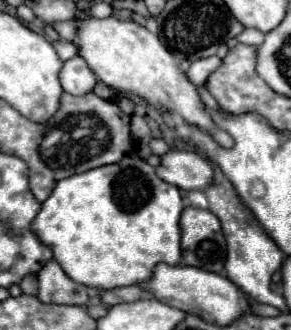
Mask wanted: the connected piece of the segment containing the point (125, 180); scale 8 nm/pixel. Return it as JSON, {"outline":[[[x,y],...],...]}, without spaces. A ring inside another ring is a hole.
{"outline":[[[135,152],[127,154],[121,162],[99,166],[89,172],[69,176],[53,188],[51,196],[41,204],[31,230],[51,248],[53,258],[61,264],[67,276],[73,276],[79,284],[91,288],[117,288],[145,282],[155,264],[179,264],[181,260],[181,230],[179,216],[183,212],[183,200],[177,186],[163,182],[151,164],[139,158]]]}

